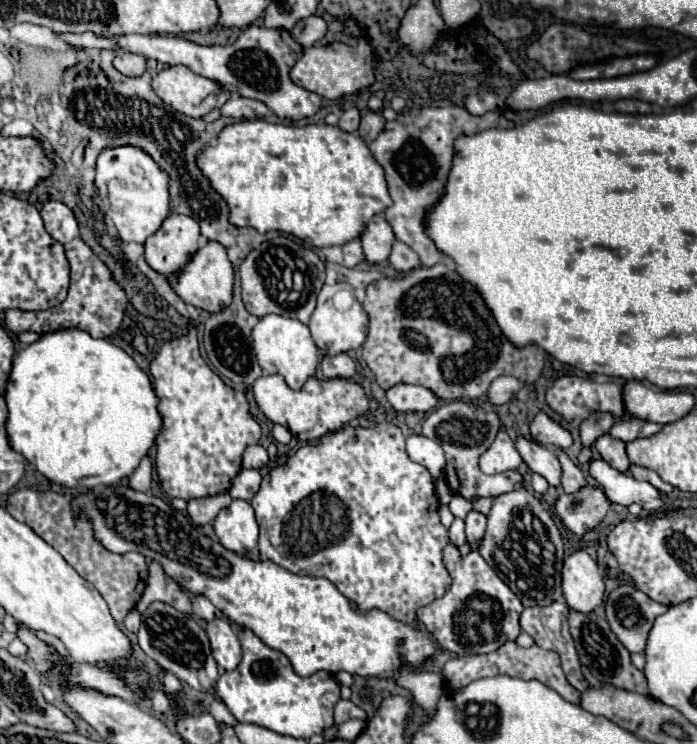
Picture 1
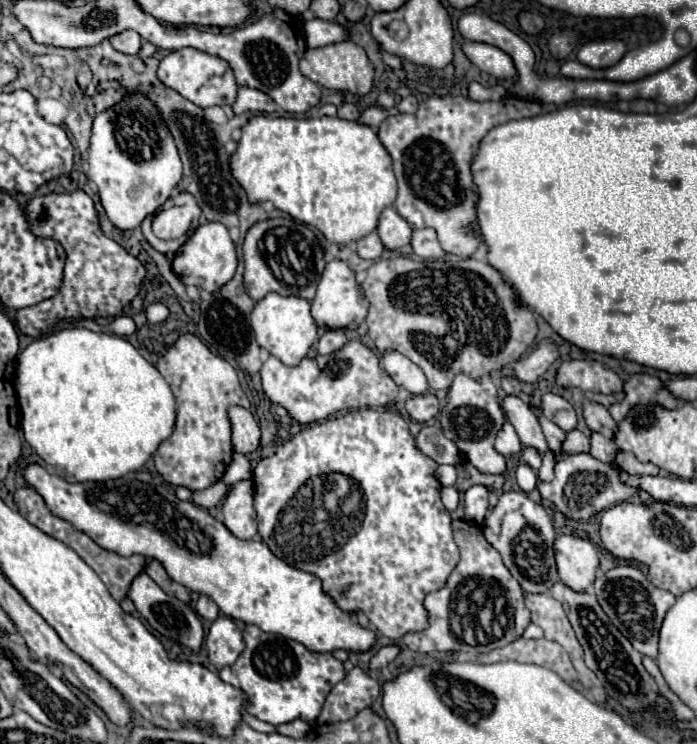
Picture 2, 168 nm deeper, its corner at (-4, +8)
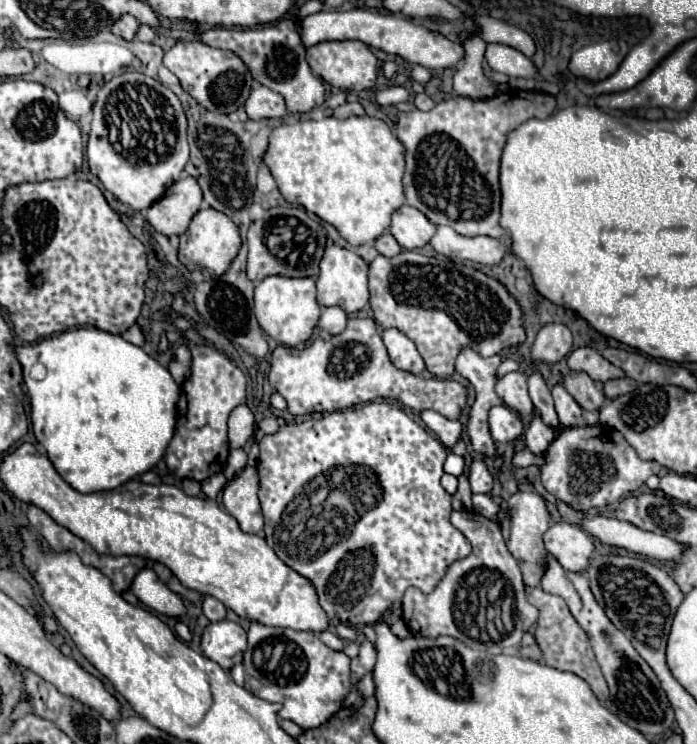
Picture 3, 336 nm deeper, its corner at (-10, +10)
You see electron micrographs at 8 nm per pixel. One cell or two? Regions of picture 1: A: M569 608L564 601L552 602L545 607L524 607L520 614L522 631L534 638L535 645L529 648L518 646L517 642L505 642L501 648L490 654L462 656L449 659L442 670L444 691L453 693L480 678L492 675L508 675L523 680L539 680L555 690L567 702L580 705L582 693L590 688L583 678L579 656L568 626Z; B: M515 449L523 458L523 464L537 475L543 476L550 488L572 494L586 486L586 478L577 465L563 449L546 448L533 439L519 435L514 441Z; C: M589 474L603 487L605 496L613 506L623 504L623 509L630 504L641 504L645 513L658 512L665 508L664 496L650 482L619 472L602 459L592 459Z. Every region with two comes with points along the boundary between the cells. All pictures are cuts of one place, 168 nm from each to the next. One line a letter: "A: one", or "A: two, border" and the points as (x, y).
A: two, border (535, 645), (552, 650), (559, 657), (564, 676), (581, 693)
B: two, border (553, 450), (554, 456), (560, 465), (560, 487)
C: one

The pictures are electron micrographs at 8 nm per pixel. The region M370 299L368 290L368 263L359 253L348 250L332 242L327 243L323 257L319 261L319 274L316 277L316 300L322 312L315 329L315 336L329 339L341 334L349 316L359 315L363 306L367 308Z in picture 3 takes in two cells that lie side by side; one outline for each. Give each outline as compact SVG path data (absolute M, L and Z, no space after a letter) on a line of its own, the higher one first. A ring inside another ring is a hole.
M332 242L327 243L319 261L316 277L316 300L320 307L340 306L349 316L359 315L363 306L367 308L370 299L368 290L368 263L359 253Z
M340 306L322 307L319 323L315 329L315 336L329 339L341 334L347 325L349 315Z

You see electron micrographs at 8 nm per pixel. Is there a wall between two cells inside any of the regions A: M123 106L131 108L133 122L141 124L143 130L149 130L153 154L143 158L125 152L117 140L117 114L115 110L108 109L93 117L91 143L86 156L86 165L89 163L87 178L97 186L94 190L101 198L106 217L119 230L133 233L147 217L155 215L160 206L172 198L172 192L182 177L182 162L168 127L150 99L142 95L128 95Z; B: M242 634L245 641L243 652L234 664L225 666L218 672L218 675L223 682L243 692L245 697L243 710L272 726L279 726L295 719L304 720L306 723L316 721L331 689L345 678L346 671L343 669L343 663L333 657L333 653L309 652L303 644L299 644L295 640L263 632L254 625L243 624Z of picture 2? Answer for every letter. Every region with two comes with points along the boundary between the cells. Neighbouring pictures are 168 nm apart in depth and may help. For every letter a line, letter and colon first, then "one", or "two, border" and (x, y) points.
A: one
B: one

